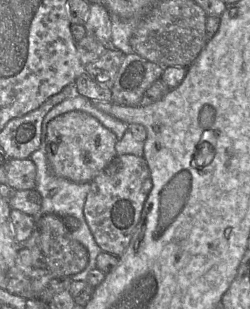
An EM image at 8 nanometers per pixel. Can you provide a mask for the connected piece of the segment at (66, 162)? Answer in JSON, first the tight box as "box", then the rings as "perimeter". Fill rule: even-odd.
{"box":[46,111,117,183],"perimeter":[[[70,111],[55,117],[46,128],[46,154],[52,173],[75,183],[90,183],[117,156],[116,135],[95,117]]]}

